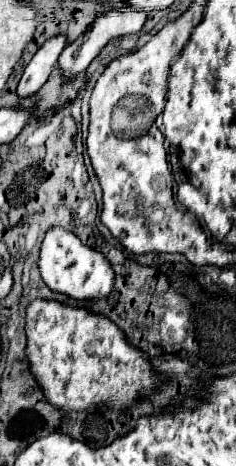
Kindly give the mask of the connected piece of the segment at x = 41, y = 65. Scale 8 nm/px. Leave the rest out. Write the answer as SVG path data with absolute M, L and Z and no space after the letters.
M59 34L59 36L49 38L37 50L37 54L31 58L31 62L27 64L27 68L25 68L25 72L23 72L21 80L19 80L17 94L21 98L33 96L47 82L47 78L51 76L53 68L57 66L57 60L59 60L65 46L67 46L67 38L63 34Z

